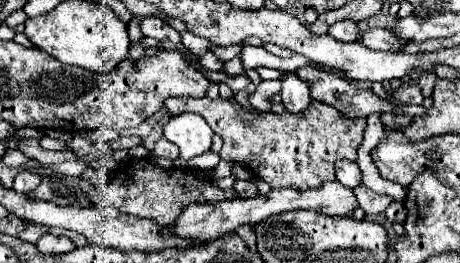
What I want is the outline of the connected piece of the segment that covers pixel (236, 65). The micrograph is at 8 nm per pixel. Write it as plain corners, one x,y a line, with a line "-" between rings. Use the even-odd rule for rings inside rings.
239,56
226,62
221,71
229,76
234,76
234,75
237,76
245,73
245,69
242,65

